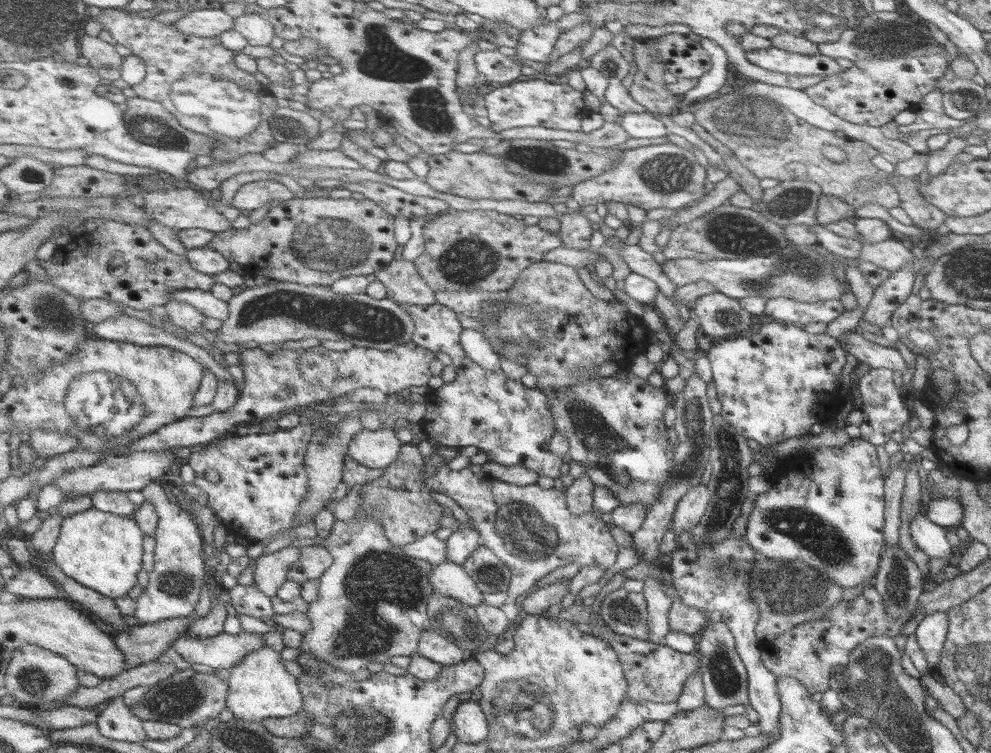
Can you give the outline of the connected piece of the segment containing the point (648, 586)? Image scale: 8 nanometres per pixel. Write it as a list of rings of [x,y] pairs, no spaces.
[[[649,578],[644,582],[642,593],[649,602],[649,640],[654,644],[664,645],[665,636],[671,631],[669,627],[669,610],[672,599],[666,596],[662,590],[662,585],[656,578]]]

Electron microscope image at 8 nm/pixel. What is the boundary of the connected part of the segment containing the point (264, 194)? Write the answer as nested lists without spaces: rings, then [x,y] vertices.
[[[262,180],[244,185],[235,196],[232,205],[240,212],[258,210],[274,199],[290,200],[294,196],[294,188],[286,188],[276,180]]]

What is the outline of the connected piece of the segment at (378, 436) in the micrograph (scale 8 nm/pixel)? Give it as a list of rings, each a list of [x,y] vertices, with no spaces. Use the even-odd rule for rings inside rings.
[[[363,428],[349,444],[347,454],[368,468],[385,469],[396,460],[402,442],[396,438],[396,428],[377,430]]]

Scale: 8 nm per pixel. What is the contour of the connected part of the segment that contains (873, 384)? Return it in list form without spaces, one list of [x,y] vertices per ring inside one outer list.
[[[887,368],[870,369],[859,378],[859,391],[863,400],[863,423],[859,426],[860,437],[870,441],[874,446],[880,446],[892,440],[892,434],[902,427],[908,427],[913,413],[904,405],[904,393],[894,383],[893,371]]]

